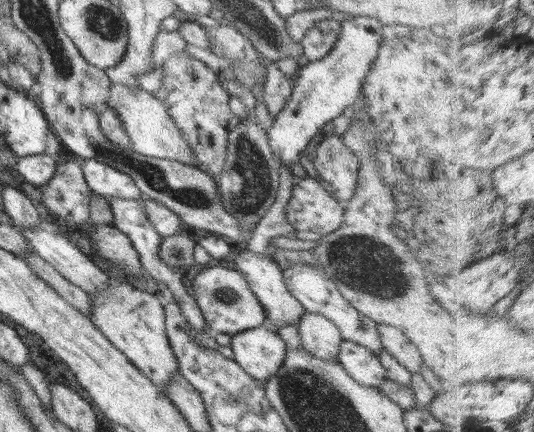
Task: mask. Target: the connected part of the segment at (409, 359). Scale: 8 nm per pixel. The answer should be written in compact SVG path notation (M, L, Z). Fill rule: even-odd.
M392 325L376 326L384 349L410 373L420 373L423 359L419 349L398 328Z

